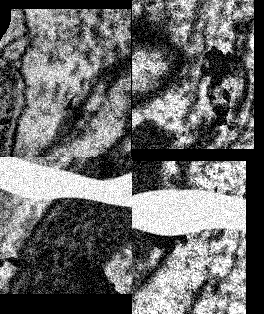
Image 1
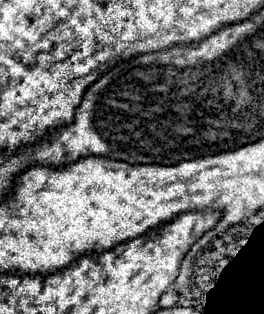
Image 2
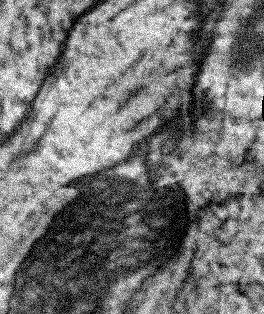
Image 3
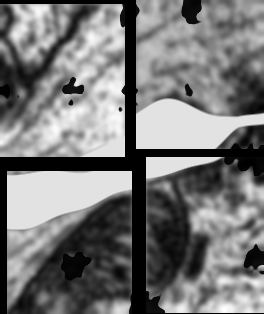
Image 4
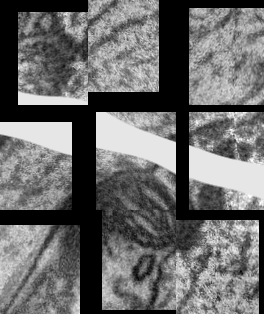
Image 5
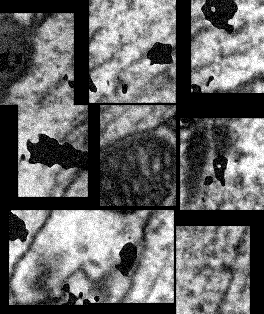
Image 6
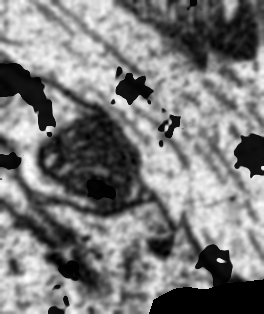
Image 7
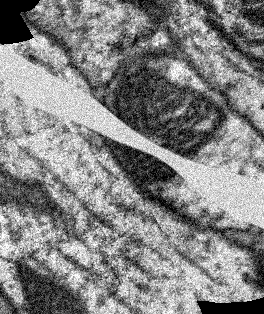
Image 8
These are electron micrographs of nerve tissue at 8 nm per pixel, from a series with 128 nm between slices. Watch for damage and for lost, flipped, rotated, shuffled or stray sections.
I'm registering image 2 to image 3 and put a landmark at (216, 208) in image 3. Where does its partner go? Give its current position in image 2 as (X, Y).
(66, 67)

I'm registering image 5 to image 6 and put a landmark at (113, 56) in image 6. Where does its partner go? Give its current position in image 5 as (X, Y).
(114, 45)

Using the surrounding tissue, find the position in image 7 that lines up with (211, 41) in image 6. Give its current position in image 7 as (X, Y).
(225, 196)

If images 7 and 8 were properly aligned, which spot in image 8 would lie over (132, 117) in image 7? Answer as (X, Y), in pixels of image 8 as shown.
(138, 217)

